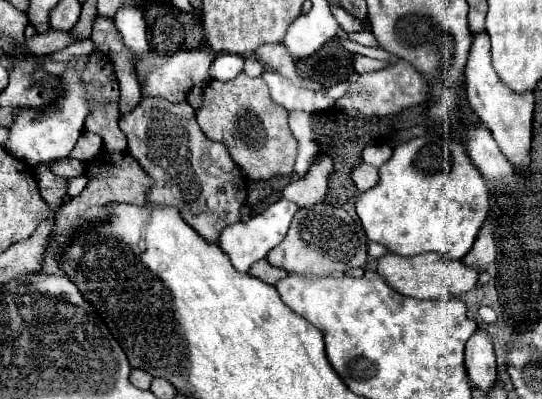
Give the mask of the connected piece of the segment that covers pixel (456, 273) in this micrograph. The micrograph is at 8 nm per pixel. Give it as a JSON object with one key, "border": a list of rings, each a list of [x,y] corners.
{"border":[[[387,253],[377,263],[377,273],[383,277],[383,281],[395,289],[401,295],[415,297],[415,299],[445,299],[445,297],[457,297],[461,293],[467,293],[477,283],[479,271],[465,267],[461,261],[449,261],[439,257],[437,253],[423,253],[415,257],[401,257]]]}

